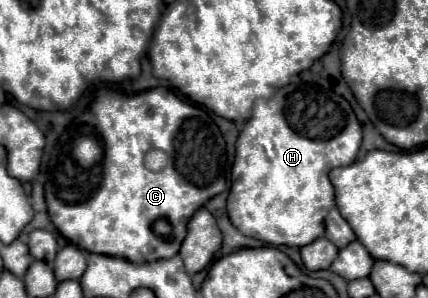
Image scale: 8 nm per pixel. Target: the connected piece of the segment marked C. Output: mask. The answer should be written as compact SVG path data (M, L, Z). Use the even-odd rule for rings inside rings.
M155 87L155 89L149 89L149 91L143 91L143 93L137 93L137 95L119 95L119 93L109 93L109 91L99 91L93 105L91 105L91 111L89 113L83 113L81 115L81 123L85 129L91 129L93 135L97 137L97 141L101 143L103 147L103 159L97 161L95 165L91 167L81 167L79 163L71 163L71 157L65 157L61 155L61 163L63 165L57 165L55 167L55 173L47 179L45 183L45 199L47 199L47 207L49 207L49 217L53 221L53 225L61 231L63 237L67 237L73 245L77 245L79 249L85 249L89 253L101 253L101 255L111 255L111 257L121 257L121 259L127 259L127 261L133 261L133 263L149 263L149 261L157 261L157 259L169 259L173 255L179 253L179 247L187 235L187 223L189 223L189 217L193 217L193 213L205 203L209 201L211 197L223 193L227 189L227 179L225 179L225 171L223 171L223 157L221 157L221 145L225 145L217 125L213 123L213 119L209 117L209 113L203 109L203 107L197 107L193 103L187 103L187 101L181 101L171 89L167 87Z

